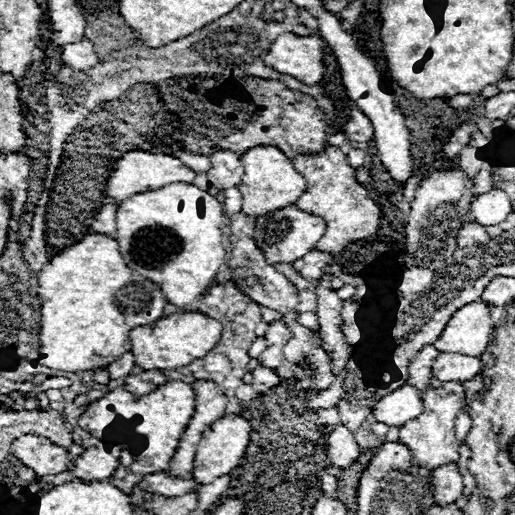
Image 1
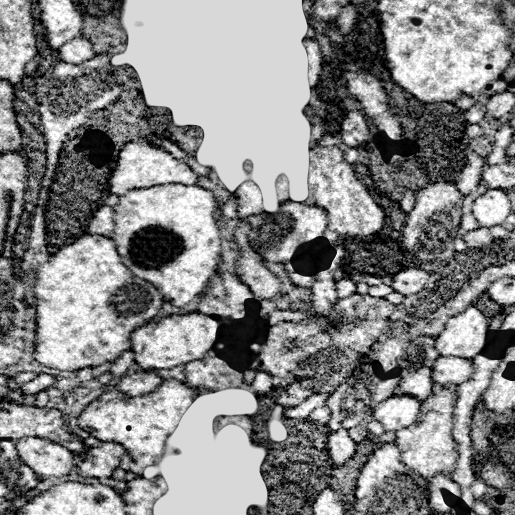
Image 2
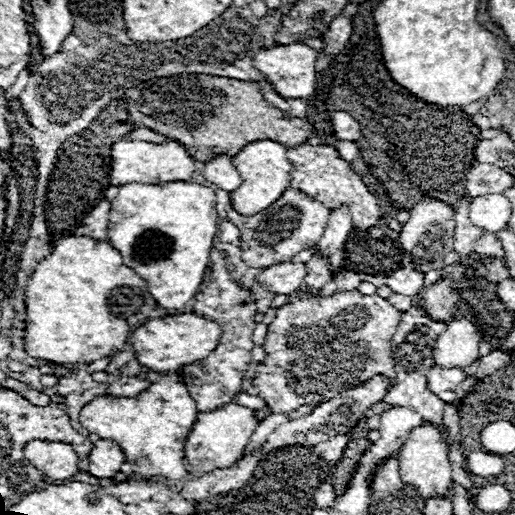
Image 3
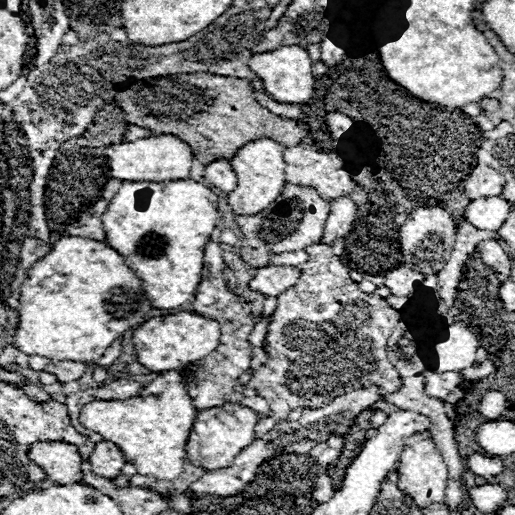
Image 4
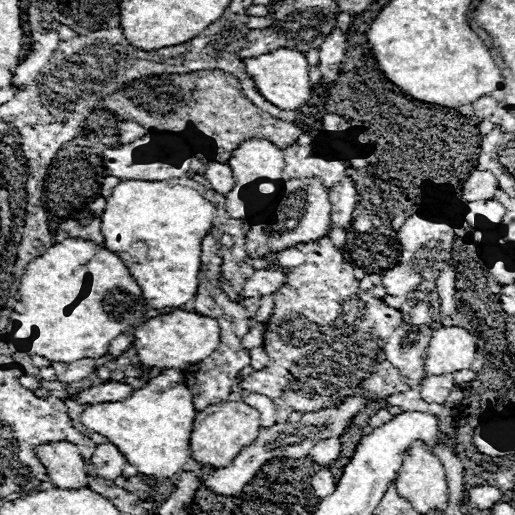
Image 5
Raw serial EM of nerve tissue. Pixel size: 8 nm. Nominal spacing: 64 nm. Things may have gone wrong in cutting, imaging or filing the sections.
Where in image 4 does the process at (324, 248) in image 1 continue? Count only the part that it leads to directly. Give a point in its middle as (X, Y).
(305, 165)

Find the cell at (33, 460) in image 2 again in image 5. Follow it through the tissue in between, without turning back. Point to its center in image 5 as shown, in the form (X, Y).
(65, 466)

